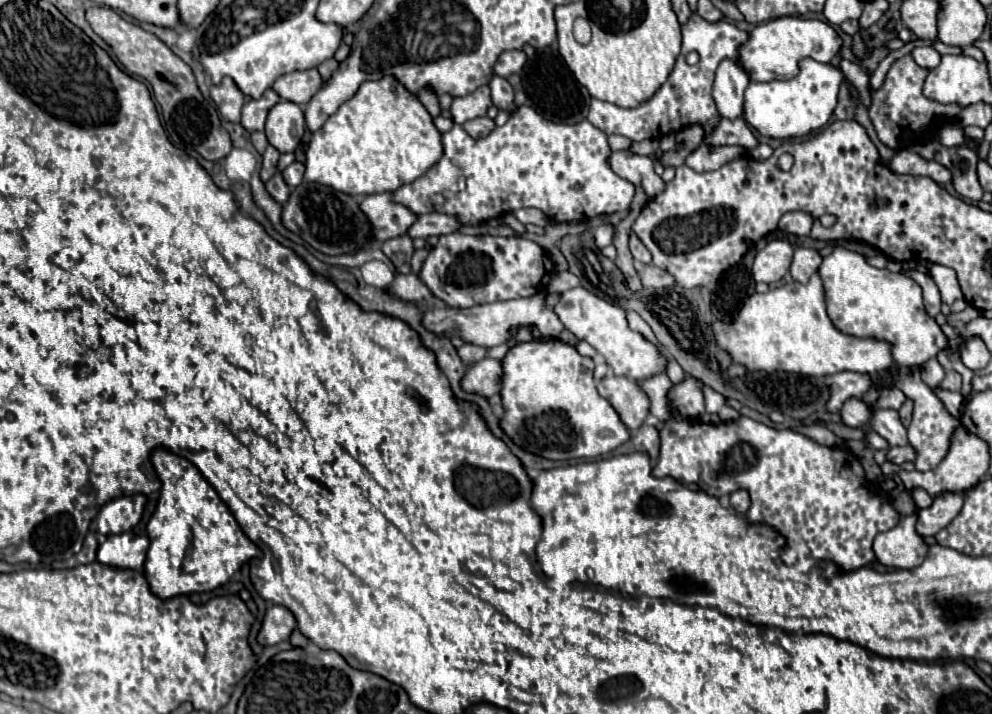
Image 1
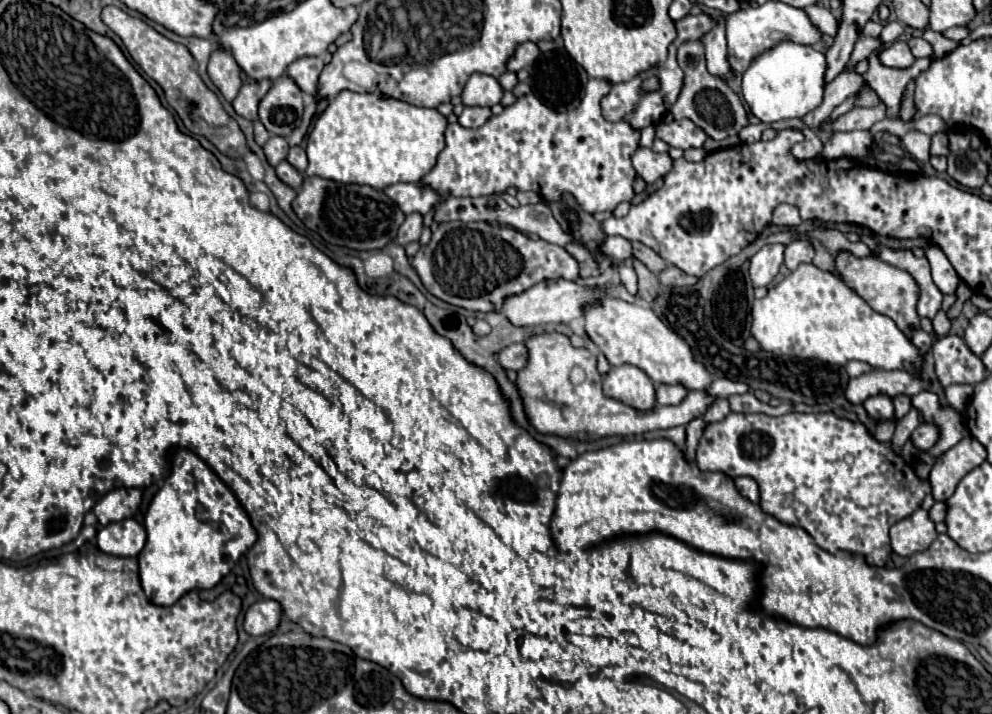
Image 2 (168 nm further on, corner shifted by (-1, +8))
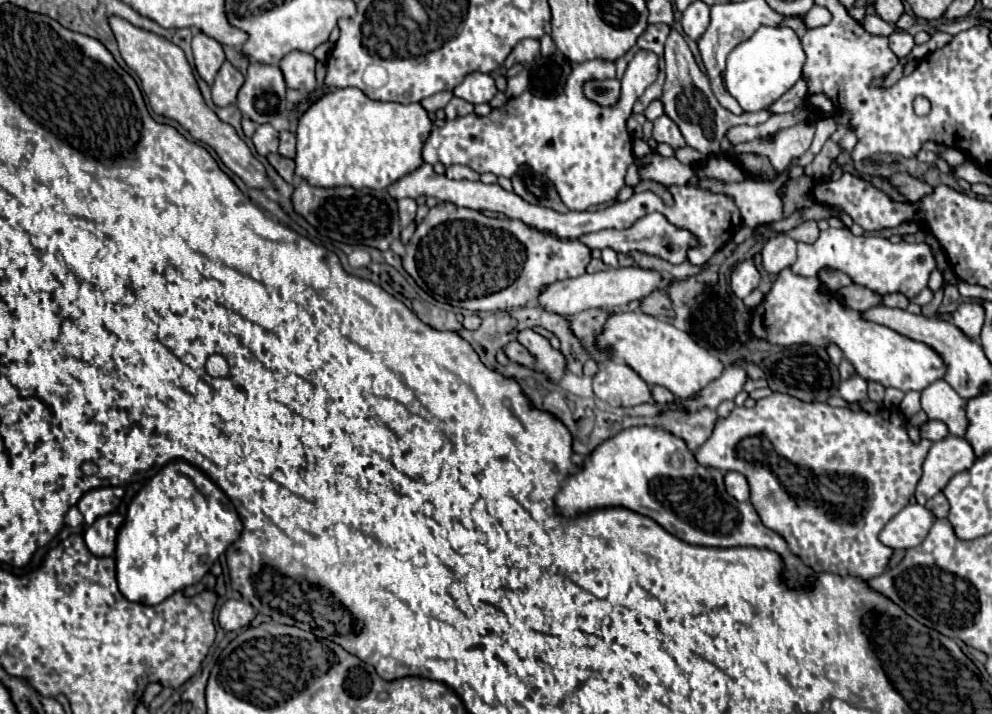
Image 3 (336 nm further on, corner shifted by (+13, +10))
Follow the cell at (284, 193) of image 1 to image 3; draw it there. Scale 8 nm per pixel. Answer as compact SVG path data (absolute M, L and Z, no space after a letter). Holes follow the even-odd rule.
M268 154L268 162L276 168L276 172L278 172L286 182L292 184L292 180L294 180L294 160L292 160L292 158L284 158L284 156L280 156L280 154Z

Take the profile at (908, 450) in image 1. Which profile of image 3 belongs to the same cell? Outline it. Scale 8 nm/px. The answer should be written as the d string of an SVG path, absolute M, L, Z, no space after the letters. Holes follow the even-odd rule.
M928 420L922 426L922 438L928 438L928 440L936 442L936 440L942 440L946 436L948 436L948 426L940 420Z

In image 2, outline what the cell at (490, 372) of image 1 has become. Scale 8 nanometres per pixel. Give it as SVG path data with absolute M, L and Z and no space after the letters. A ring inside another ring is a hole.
M510 344L502 348L496 358L504 370L520 370L526 364L526 348L524 344Z

